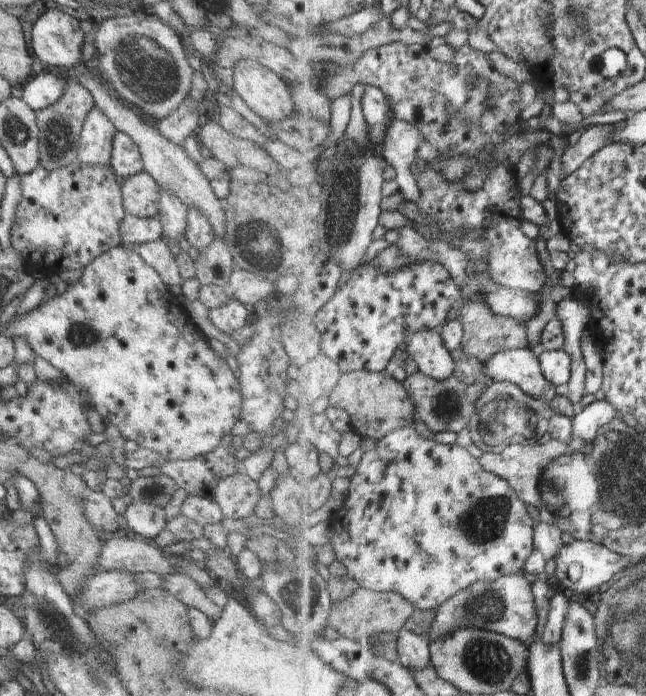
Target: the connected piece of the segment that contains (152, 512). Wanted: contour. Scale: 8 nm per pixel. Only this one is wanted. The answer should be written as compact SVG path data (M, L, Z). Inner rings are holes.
M133 502L127 506L124 518L130 534L138 534L148 540L155 540L167 528L166 513L159 506Z

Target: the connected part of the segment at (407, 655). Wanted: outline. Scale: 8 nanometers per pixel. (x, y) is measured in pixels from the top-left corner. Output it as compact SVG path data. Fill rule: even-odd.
M404 628L399 633L398 652L400 662L412 671L424 670L433 665L431 639L428 635L414 634Z

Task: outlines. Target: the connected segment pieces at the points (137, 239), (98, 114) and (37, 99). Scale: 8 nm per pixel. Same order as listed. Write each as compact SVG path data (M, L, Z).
M126 214L120 221L119 235L122 243L142 244L157 241L163 236L163 220L158 220L157 217L138 218Z
M94 105L83 123L76 162L92 166L110 166L113 138L117 132L114 123Z
M39 72L23 84L21 97L32 110L43 110L61 100L66 85L58 76Z

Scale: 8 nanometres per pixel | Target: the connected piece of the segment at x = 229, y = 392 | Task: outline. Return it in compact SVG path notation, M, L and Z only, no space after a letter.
M121 245L111 248L90 261L82 271L83 275L80 280L69 285L62 294L56 293L49 300L42 301L32 311L14 315L4 326L3 333L11 339L18 338L25 341L36 356L41 356L46 362L49 361L54 368L60 370L66 380L73 382L80 390L84 389L89 394L90 406L102 416L105 424L109 422L115 424L125 440L134 440L139 447L158 451L158 454L168 461L191 459L212 452L222 444L222 437L230 434L234 424L241 418L243 403L241 384L234 377L228 363L210 347L206 335L194 323L182 305L182 299L172 294L156 270L135 252Z

